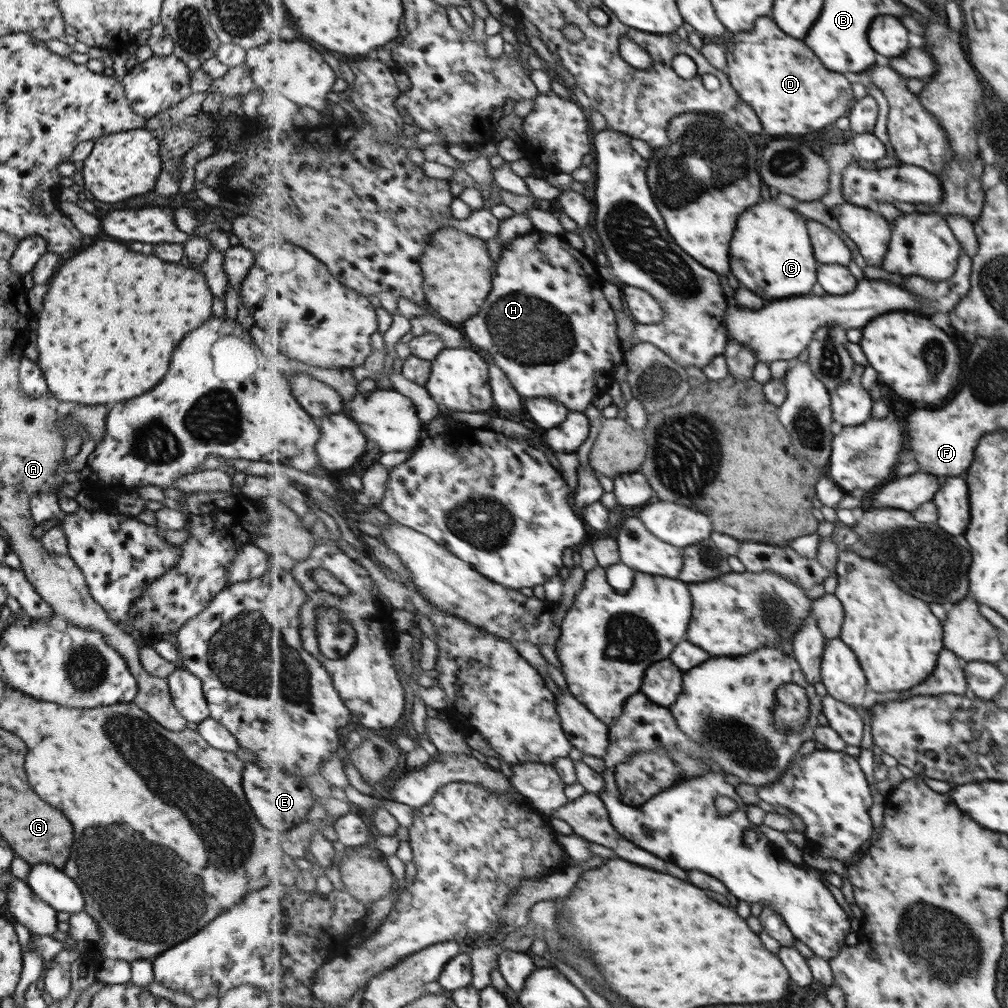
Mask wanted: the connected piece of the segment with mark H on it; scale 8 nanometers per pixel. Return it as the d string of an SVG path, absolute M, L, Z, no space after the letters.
M534 229L527 234L519 235L500 251L497 272L494 276L493 291L491 291L479 314L463 324L465 335L475 346L479 346L481 350L487 350L495 358L495 362L503 368L503 372L507 372L509 380L515 384L515 388L519 390L521 396L525 396L525 398L557 400L565 404L569 410L585 412L587 408L594 404L598 397L607 393L609 388L611 388L611 384L615 382L617 368L625 364L625 352L621 339L618 336L617 317L615 312L613 312L613 308L611 308L611 304L609 304L609 300L605 298L601 282L597 278L601 278L601 274L597 272L594 261L581 254L581 250L576 250L569 246L563 235L552 235L551 233Z

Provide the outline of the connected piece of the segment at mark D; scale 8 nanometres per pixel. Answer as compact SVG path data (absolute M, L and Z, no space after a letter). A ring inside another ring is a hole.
M764 16L758 19L755 28L749 32L733 34L733 39L725 44L729 58L726 74L730 76L731 84L735 84L739 96L755 108L765 130L771 136L807 134L813 130L821 130L843 116L848 117L854 104L852 77L827 70L823 62L817 58L815 51L803 42L804 39L796 39L790 34L785 34L777 24L773 17Z

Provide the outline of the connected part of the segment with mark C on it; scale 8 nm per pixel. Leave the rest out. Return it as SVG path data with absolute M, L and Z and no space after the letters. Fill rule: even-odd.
M763 200L747 208L739 218L739 228L731 244L731 268L739 282L767 300L809 294L818 280L818 260L813 254L808 219L775 200Z

